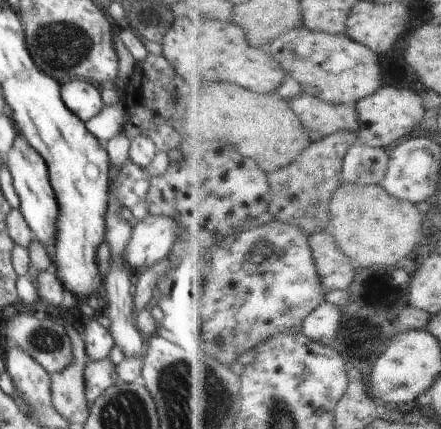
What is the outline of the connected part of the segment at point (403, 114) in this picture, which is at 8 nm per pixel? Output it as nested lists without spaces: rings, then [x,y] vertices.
[[[393,86],[381,88],[377,94],[365,98],[357,105],[361,116],[360,139],[373,147],[387,148],[403,136],[413,134],[425,120],[425,98],[413,90],[399,90]]]

